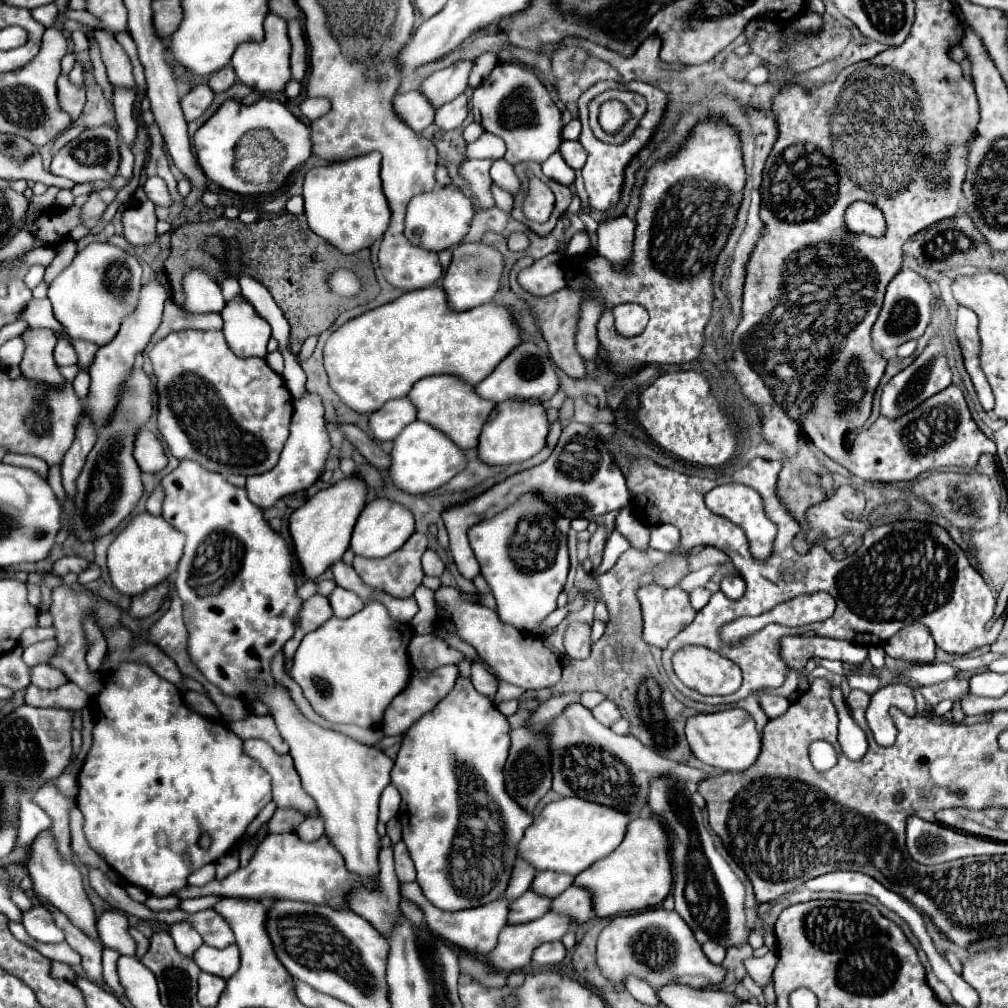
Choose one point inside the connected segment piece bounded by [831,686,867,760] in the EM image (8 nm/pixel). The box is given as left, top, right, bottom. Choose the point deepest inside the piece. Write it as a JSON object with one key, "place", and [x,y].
{"place":[852,740]}

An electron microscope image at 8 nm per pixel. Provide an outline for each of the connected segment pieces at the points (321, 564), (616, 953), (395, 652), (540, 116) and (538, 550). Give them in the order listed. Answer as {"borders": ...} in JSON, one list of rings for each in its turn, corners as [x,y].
{"borders":[[[[345,478],[307,498],[305,504],[289,516],[289,534],[307,582],[315,582],[327,568],[333,566],[333,562],[341,560],[349,548],[353,526],[365,506],[365,492],[365,482],[361,478]]],[[[651,908],[637,914],[615,916],[599,934],[597,966],[601,974],[613,984],[625,984],[627,976],[645,978],[655,990],[667,982],[683,982],[685,986],[715,986],[725,978],[725,968],[715,966],[695,942],[691,928],[675,912]]],[[[379,602],[367,604],[351,618],[341,620],[333,616],[309,632],[293,656],[291,678],[301,686],[313,710],[325,720],[361,728],[379,726],[389,702],[407,686],[411,674],[407,658],[409,638],[409,624],[391,620]]],[[[499,62],[491,74],[481,82],[473,92],[473,114],[475,122],[481,122],[487,132],[497,134],[507,144],[505,160],[509,164],[519,162],[537,162],[543,164],[549,154],[559,150],[561,144],[561,112],[551,100],[545,86],[529,70],[523,70],[519,64]]],[[[523,494],[515,506],[495,514],[487,522],[479,522],[469,528],[469,542],[475,550],[475,558],[481,566],[481,576],[491,586],[491,592],[497,600],[497,614],[505,624],[511,624],[523,632],[531,632],[547,614],[557,606],[557,596],[563,592],[567,572],[569,572],[569,552],[567,552],[567,530],[569,518],[563,518],[551,504],[543,502],[537,494]]]]}

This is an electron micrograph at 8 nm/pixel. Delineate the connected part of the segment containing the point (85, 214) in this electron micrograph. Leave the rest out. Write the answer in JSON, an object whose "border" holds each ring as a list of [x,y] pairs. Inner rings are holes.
{"border":[[[91,192],[89,194],[89,200],[81,206],[81,214],[79,214],[81,216],[81,226],[93,228],[99,222],[103,210],[105,210],[105,204],[101,202],[99,194],[97,192]]]}

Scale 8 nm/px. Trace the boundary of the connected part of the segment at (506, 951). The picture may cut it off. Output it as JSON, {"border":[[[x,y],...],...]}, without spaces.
{"border":[[[551,912],[527,924],[505,926],[499,934],[499,946],[487,954],[487,962],[507,974],[527,970],[533,950],[545,942],[559,940],[569,928],[567,918]]]}

